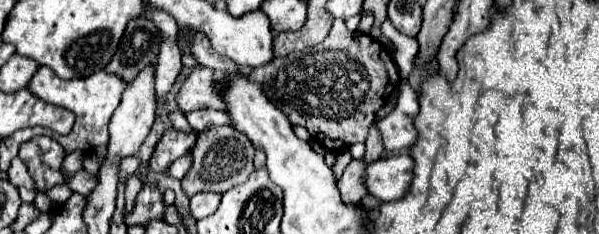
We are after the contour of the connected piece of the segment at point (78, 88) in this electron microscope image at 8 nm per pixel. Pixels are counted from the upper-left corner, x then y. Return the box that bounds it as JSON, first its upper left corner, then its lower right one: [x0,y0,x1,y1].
[28,68,126,154]

